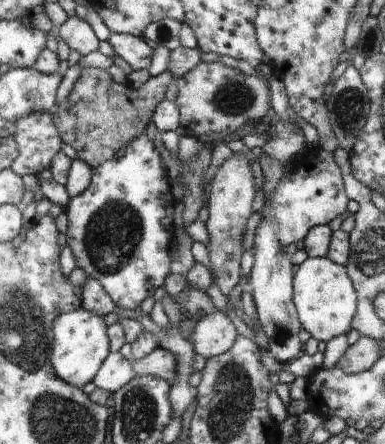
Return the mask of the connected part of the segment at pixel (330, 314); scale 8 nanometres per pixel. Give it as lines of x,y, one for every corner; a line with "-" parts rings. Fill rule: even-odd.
306,258
296,268
294,278
294,302
296,314
300,314
300,326
318,342
330,342
342,336
350,328
354,316
354,284
346,272
346,266
332,262
330,258

